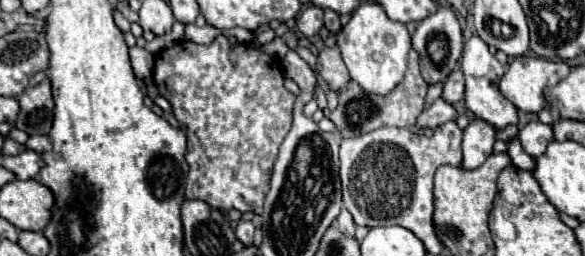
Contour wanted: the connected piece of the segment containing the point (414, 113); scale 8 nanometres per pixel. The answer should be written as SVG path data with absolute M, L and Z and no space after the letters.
M411 50L405 80L395 90L391 90L387 96L375 96L375 94L363 92L363 88L359 88L359 84L349 80L347 88L343 88L343 92L337 92L339 94L339 106L333 112L329 112L327 118L337 126L337 132L341 138L343 136L359 136L363 132L373 132L375 128L381 128L381 126L413 128L419 114L423 112L427 88L429 86L419 72L419 54L415 50Z

